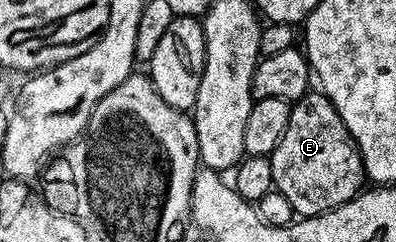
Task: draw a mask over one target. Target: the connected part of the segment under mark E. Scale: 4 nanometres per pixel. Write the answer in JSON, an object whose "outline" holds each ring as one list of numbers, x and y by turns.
{"outline":[[309,90,292,104,290,122,270,159,275,191,286,194,293,213,300,218,321,216,350,202,366,184,356,139,346,130,346,122,342,122,330,98,320,90]]}

